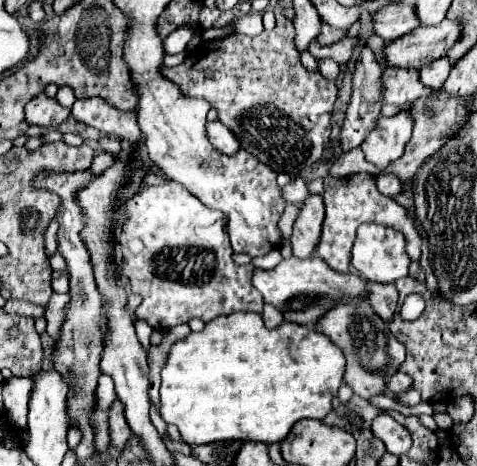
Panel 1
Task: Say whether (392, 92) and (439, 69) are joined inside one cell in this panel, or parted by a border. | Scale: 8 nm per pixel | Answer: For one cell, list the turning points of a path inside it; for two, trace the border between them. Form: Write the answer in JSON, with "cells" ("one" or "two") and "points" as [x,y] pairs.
{"cells":"two","points":[[419,70],[419,79],[423,82],[423,85],[426,85],[429,89],[432,89],[432,91]]}

